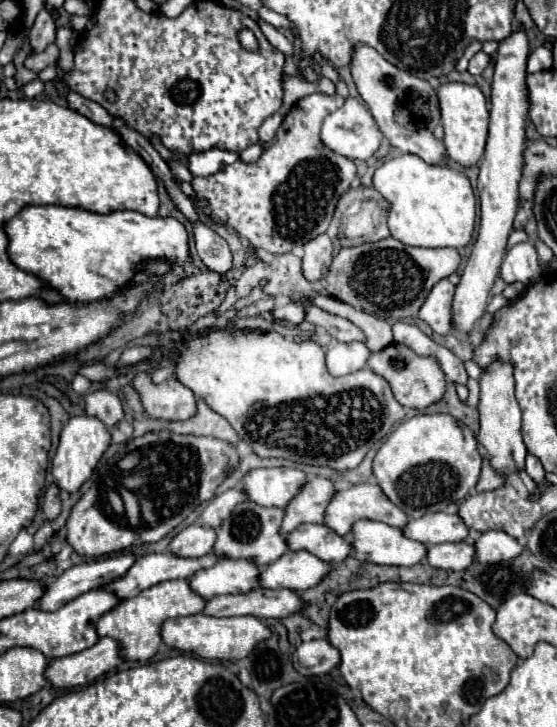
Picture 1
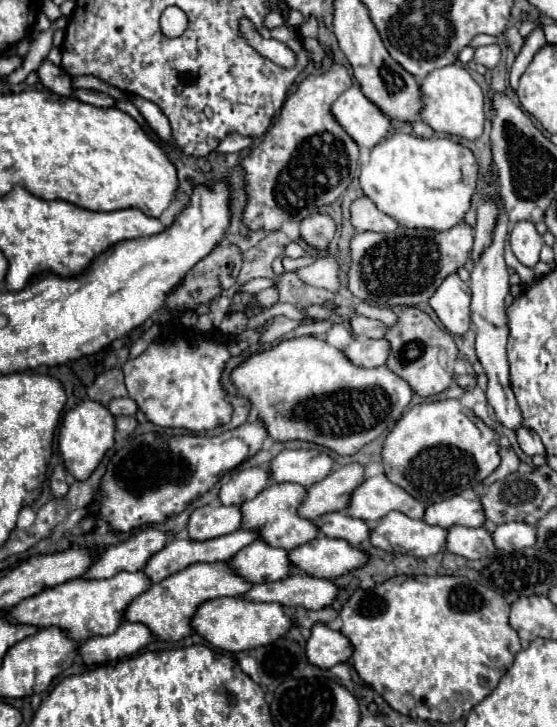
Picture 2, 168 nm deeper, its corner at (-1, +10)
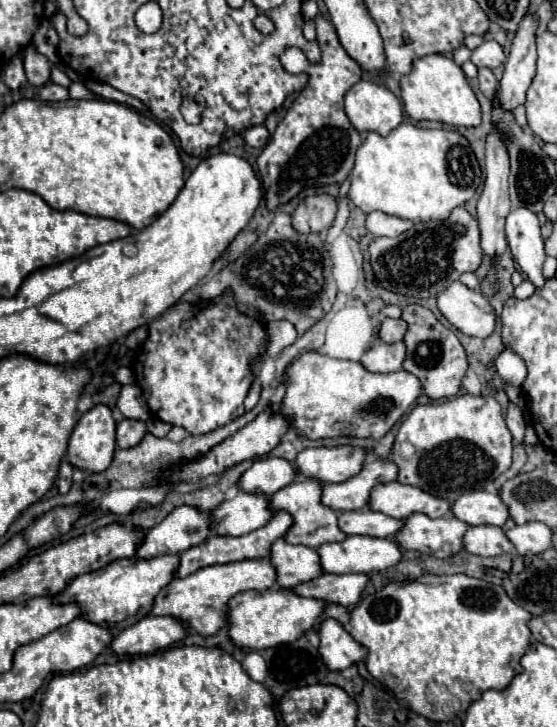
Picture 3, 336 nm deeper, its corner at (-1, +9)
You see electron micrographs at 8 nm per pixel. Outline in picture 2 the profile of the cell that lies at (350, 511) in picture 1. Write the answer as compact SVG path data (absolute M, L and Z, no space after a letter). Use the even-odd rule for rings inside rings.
M377 475L377 477L363 481L351 493L345 513L349 517L375 523L381 517L385 517L389 511L405 513L411 519L421 519L423 509L425 507L419 501L415 501L407 491L387 481L385 475Z

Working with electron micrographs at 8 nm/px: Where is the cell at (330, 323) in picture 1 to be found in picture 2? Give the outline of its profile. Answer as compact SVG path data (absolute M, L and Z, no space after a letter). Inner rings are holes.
M351 317L349 325L351 325L351 333L357 337L363 335L363 337L371 337L371 339L381 339L387 331L387 327L381 321L367 319L367 317Z

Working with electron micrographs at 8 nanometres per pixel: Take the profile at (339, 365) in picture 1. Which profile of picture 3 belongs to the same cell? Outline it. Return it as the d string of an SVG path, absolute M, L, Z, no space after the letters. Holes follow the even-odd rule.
M377 342L377 344L375 344L371 350L367 350L367 354L361 358L361 364L363 364L369 372L397 372L397 370L403 368L405 352L407 352L405 342L397 342L397 344Z

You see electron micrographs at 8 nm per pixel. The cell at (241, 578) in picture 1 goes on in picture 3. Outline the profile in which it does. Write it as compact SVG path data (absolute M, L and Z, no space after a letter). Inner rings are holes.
M283 538L271 548L271 562L277 568L277 584L281 588L295 588L323 574L321 558L315 548L289 544Z

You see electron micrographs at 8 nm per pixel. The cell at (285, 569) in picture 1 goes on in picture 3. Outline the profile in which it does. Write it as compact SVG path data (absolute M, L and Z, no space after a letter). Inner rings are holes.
M349 536L345 542L333 542L317 550L323 570L331 574L379 572L403 558L403 550L395 540L371 536Z

